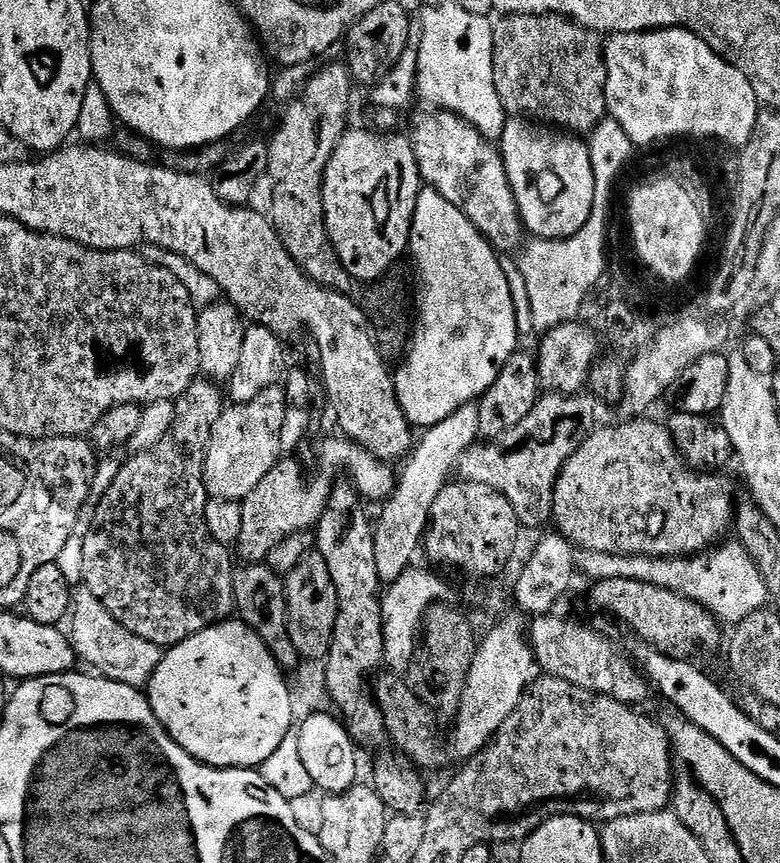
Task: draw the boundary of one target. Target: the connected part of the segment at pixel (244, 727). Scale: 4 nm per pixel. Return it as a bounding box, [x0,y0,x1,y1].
[146,619,288,767]

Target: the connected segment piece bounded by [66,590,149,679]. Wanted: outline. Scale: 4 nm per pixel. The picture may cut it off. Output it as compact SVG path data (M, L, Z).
M87 590L73 591L71 620L72 625L66 628L66 635L73 653L94 667L91 669L109 679L125 679L126 674L130 673L148 652L147 639L126 630L110 614L110 610L106 610L106 606L102 606L102 602L98 602L98 598L94 598L94 594L90 594Z

